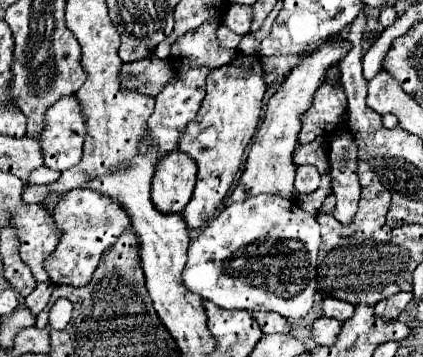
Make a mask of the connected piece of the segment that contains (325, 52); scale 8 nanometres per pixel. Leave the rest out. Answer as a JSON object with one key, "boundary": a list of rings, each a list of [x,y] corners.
{"boundary":[[[330,39],[290,71],[290,75],[284,79],[284,83],[278,87],[278,91],[268,101],[264,119],[258,127],[258,133],[254,137],[254,143],[252,143],[248,159],[246,159],[246,169],[244,169],[236,189],[232,191],[230,201],[226,201],[226,203],[246,201],[246,199],[260,195],[260,193],[280,195],[284,199],[296,199],[298,197],[298,191],[294,189],[296,167],[292,163],[292,153],[298,145],[298,131],[302,125],[300,117],[302,117],[302,113],[308,111],[314,93],[318,91],[318,87],[324,81],[326,69],[330,65],[338,63],[346,53],[348,53],[348,41]]]}

